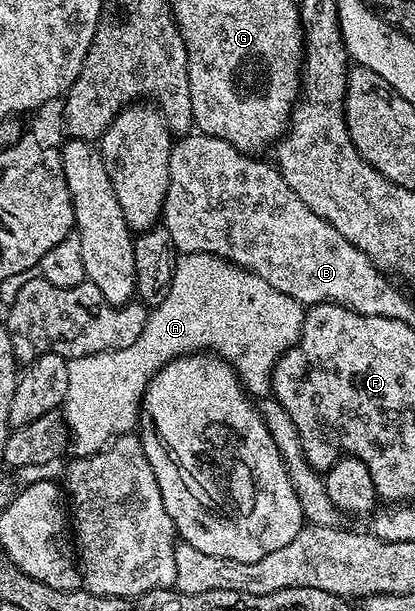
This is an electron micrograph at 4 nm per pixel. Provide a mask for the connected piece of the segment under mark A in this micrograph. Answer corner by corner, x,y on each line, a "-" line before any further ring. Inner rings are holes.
179,254
175,260
169,296
165,296
165,300
161,300
161,304
148,313
145,332
137,336
134,344
129,344
129,348
117,348
68,361
69,392
63,401
61,413
73,439
74,453
78,457
88,458
111,445
120,434
134,431
145,402
147,386
153,376
157,376
165,363
180,358
182,354
214,352
233,367
249,394
256,399
268,397
275,361
299,339
304,313
302,302
293,300
293,296
285,296
285,292
277,292
273,284
265,284
265,280
261,280
261,276
252,270
234,266
215,254

